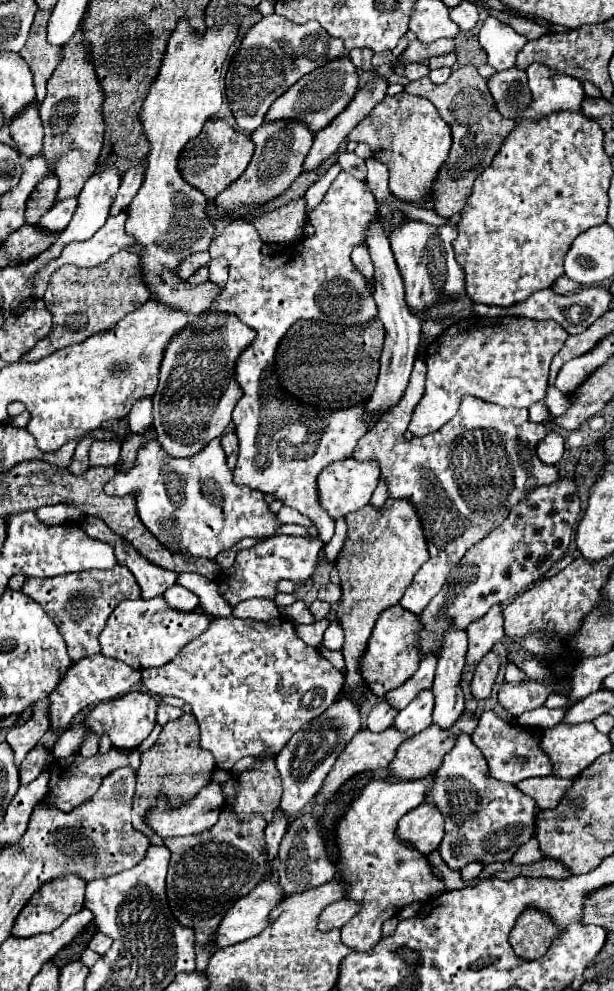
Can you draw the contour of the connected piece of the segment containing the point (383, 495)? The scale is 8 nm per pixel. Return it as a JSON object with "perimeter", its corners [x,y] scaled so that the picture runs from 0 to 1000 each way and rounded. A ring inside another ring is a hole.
{"perimeter":[[[622,485],[616,487],[616,491],[609,493],[609,497],[606,497],[606,504],[603,504],[603,510],[609,512],[609,514],[622,514],[622,510],[625,510],[625,506],[632,504],[632,497],[629,497],[629,489],[622,489]]]}

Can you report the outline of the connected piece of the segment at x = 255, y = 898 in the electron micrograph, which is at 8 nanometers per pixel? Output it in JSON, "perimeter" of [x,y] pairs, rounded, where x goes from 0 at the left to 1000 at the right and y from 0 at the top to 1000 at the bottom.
{"perimeter":[[[436,887],[417,893],[414,899],[371,917],[355,937],[345,941],[342,952],[352,958],[362,958],[420,943],[433,935],[440,917],[446,917],[453,909],[459,909],[459,895],[453,891]]]}

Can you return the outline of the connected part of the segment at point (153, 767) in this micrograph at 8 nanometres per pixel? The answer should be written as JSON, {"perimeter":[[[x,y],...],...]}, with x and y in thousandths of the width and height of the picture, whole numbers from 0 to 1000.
{"perimeter":[[[300,719],[296,724],[270,730],[261,738],[257,748],[241,758],[231,760],[231,770],[221,780],[225,790],[221,790],[221,802],[218,802],[218,814],[215,814],[215,835],[221,839],[235,839],[244,845],[248,853],[264,855],[267,849],[254,841],[244,841],[244,837],[238,837],[238,830],[235,830],[238,820],[251,814],[254,802],[261,798],[270,798],[280,812],[293,812],[296,808],[322,800],[322,796],[342,790],[342,782],[349,774],[352,774],[349,764],[342,764],[342,760],[336,760],[322,752],[322,730],[313,719]]]}

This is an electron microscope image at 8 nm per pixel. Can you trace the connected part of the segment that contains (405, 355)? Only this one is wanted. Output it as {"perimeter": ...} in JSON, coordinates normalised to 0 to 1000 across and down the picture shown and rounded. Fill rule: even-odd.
{"perimeter":[[[616,223],[599,229],[599,251],[593,247],[583,247],[573,255],[573,265],[590,275],[599,290],[609,290],[609,286],[616,284],[616,288],[609,290],[609,304],[616,308],[616,322],[629,328],[629,356],[622,356],[622,372],[616,378],[616,388],[612,388],[609,397],[603,399],[603,403],[596,405],[593,419],[590,419],[590,425],[609,425],[612,427],[616,423],[622,423],[629,417],[635,417],[651,407],[651,403],[664,391],[668,374],[671,374],[674,362],[681,358],[678,352],[684,348],[687,322],[678,320],[674,316],[668,316],[668,312],[661,312],[655,280],[648,275],[632,239],[625,237],[622,227]],[[606,263],[609,263],[609,267],[606,267]],[[609,269],[612,269],[612,284],[609,284]]]}

